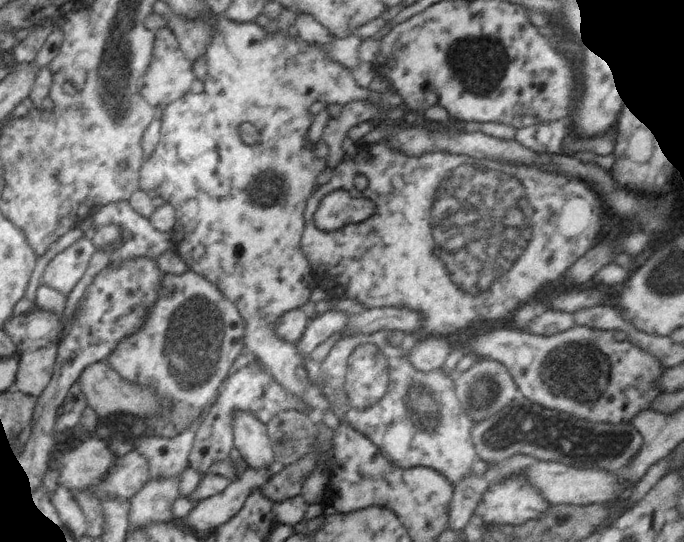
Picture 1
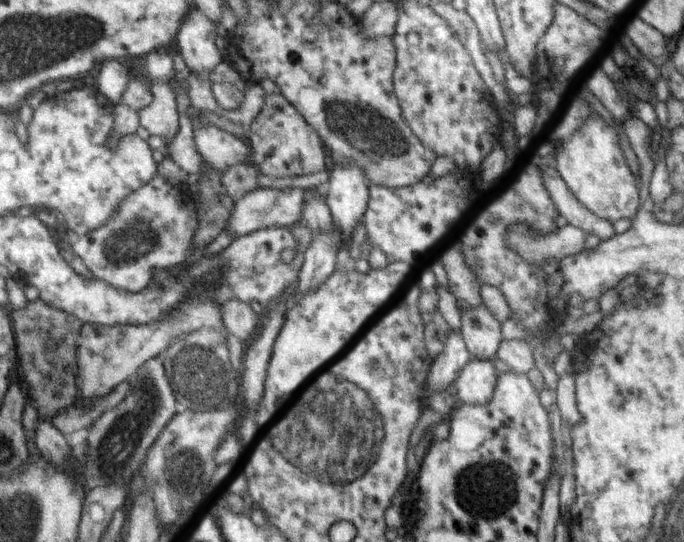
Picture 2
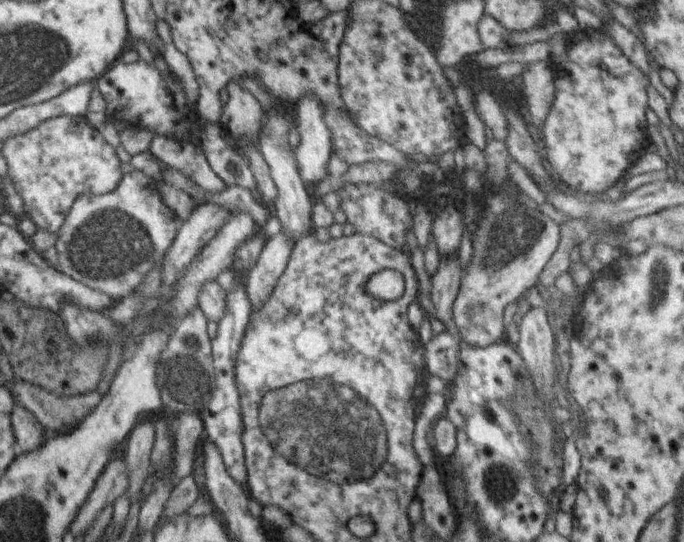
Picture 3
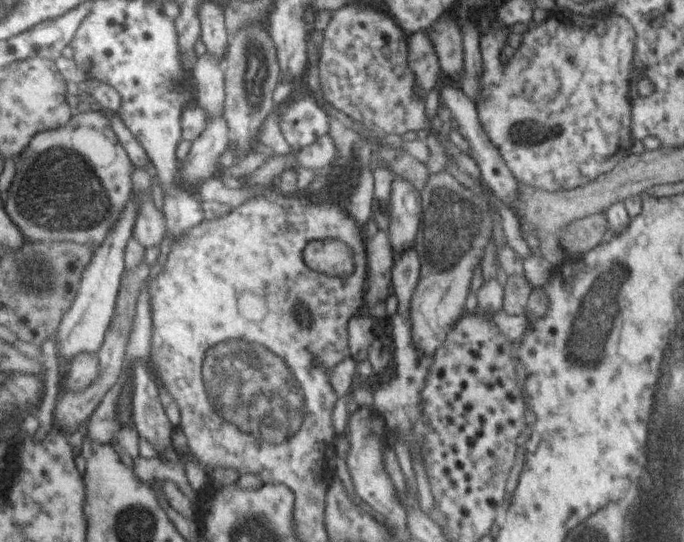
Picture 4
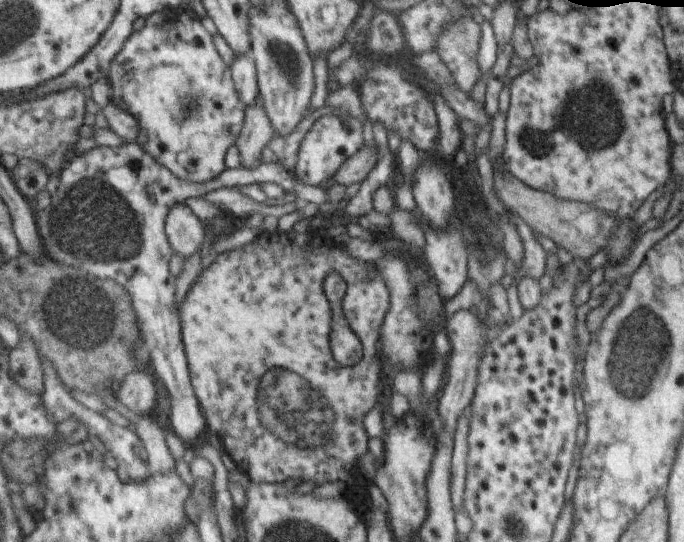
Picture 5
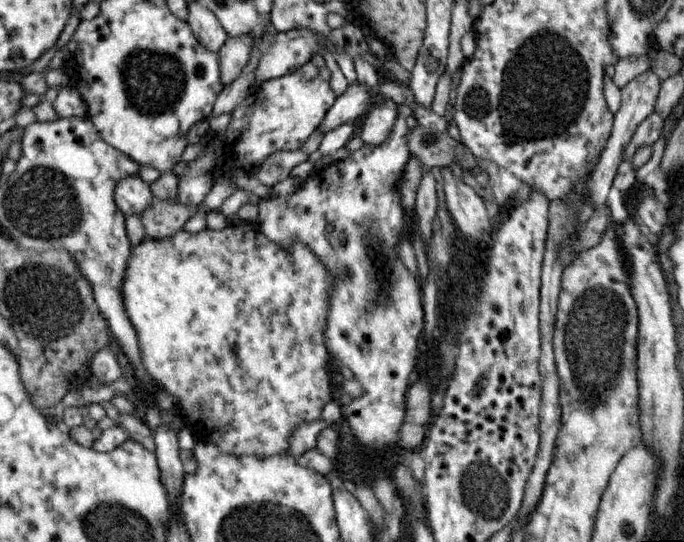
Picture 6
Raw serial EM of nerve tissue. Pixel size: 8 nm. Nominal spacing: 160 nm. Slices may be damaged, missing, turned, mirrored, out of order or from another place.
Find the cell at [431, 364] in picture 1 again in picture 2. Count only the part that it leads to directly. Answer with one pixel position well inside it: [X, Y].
[241, 322]

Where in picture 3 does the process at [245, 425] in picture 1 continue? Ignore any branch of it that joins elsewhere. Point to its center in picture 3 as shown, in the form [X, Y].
[190, 159]

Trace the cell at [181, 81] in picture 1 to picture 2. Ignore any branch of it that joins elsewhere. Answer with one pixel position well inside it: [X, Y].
[591, 166]

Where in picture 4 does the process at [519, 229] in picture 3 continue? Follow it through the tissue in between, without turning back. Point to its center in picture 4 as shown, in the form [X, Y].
[456, 224]

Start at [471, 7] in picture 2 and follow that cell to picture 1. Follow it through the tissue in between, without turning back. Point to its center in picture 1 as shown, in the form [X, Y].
[64, 272]

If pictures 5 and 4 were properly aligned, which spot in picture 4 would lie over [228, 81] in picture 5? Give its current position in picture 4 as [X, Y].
[195, 49]

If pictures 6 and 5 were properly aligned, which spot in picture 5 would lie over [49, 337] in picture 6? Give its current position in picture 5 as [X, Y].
[87, 347]

